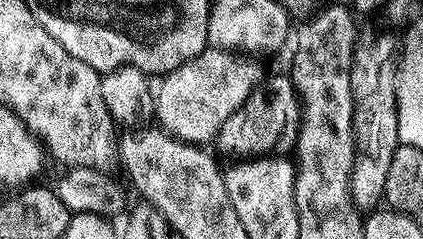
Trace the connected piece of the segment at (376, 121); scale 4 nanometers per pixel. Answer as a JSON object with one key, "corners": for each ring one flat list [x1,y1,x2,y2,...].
{"corners":[[379,35,368,47,360,46,351,66,351,84,355,102,355,164,351,174,351,196,360,212,370,213,384,202,385,177,393,153,401,146,397,125,397,51,391,35]]}

